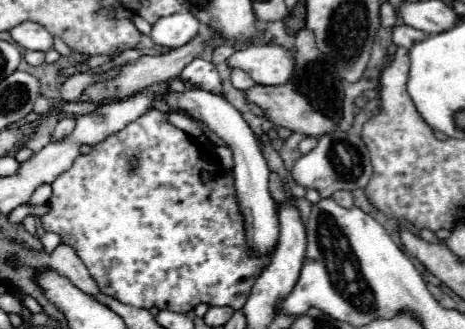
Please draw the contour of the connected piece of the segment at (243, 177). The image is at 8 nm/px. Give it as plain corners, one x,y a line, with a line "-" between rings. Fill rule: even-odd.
187,87
183,93
169,93
163,97
171,109
189,115
191,119
207,125
217,137
221,137
227,147
233,151
235,167
233,167
233,181
235,181
235,197
245,221
245,241
249,251
255,257
271,257
273,249
277,247
279,239
279,219
277,219
277,203
269,193
269,167
259,149
257,137
253,135
251,127
245,123
241,113
225,99
213,93
207,93
199,87

